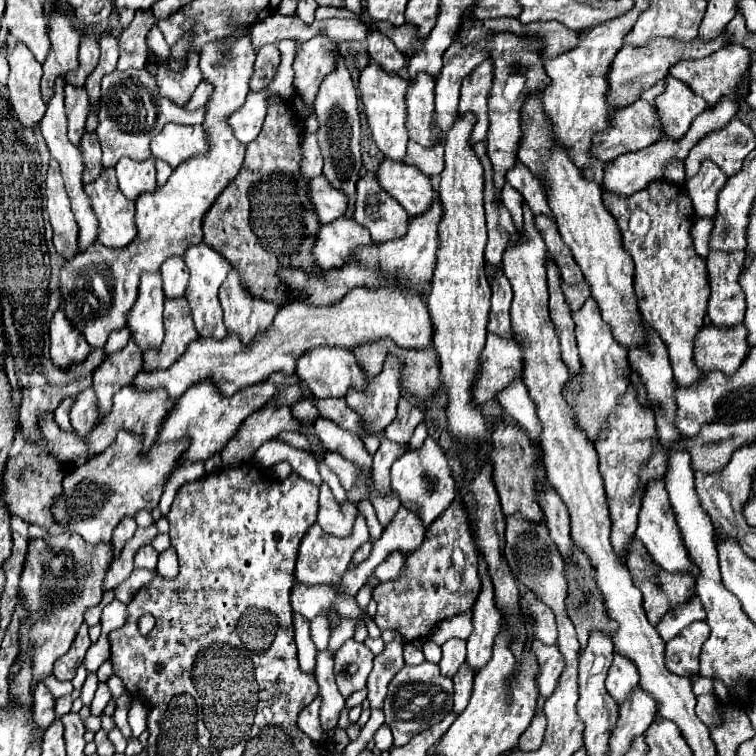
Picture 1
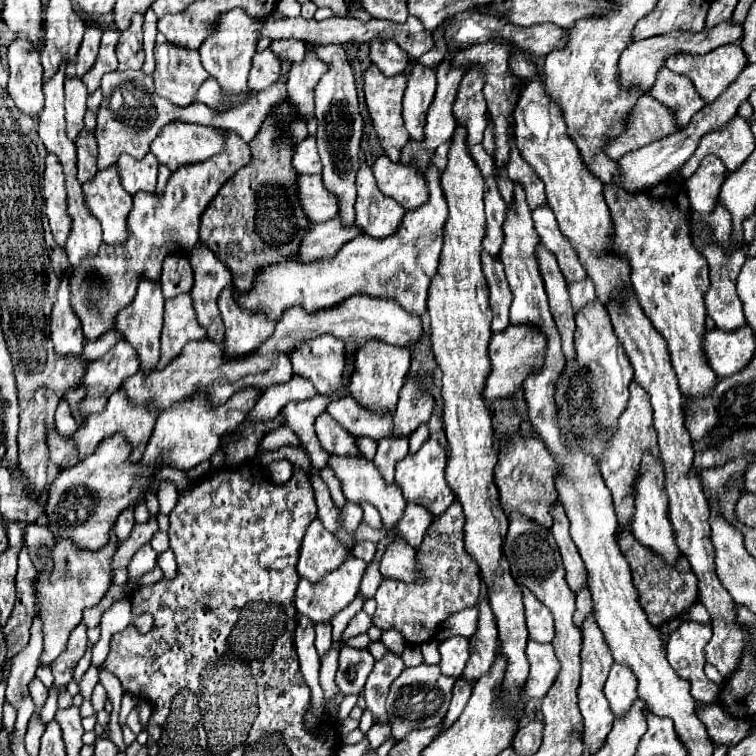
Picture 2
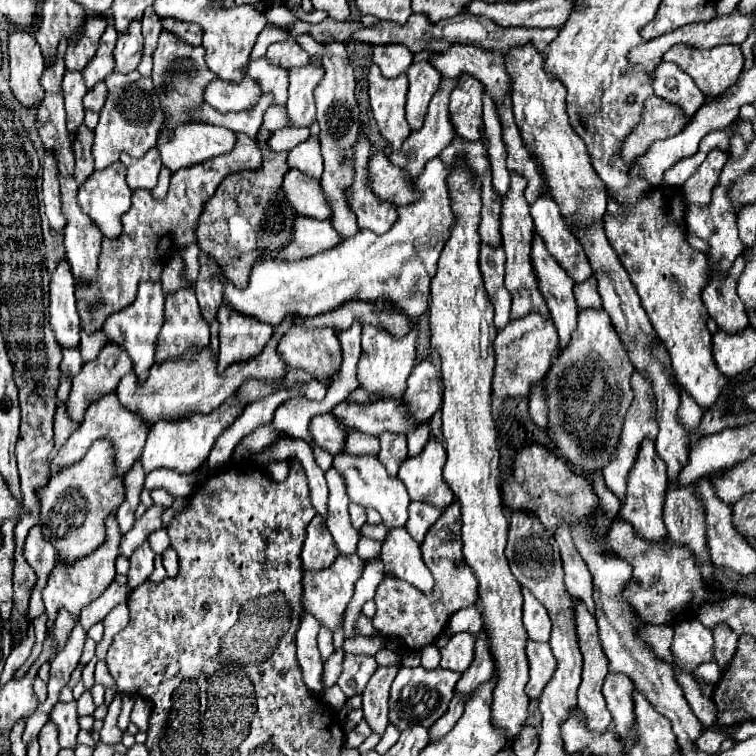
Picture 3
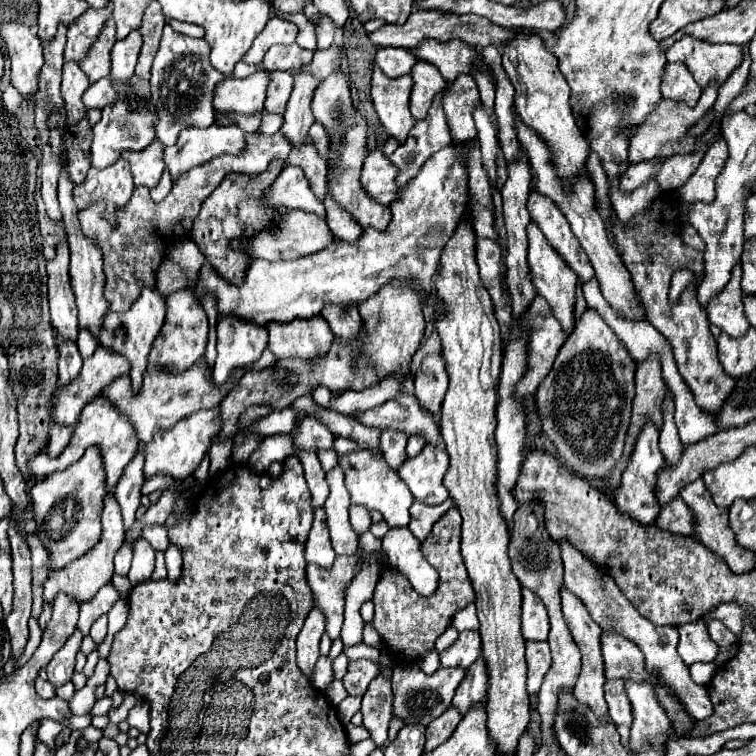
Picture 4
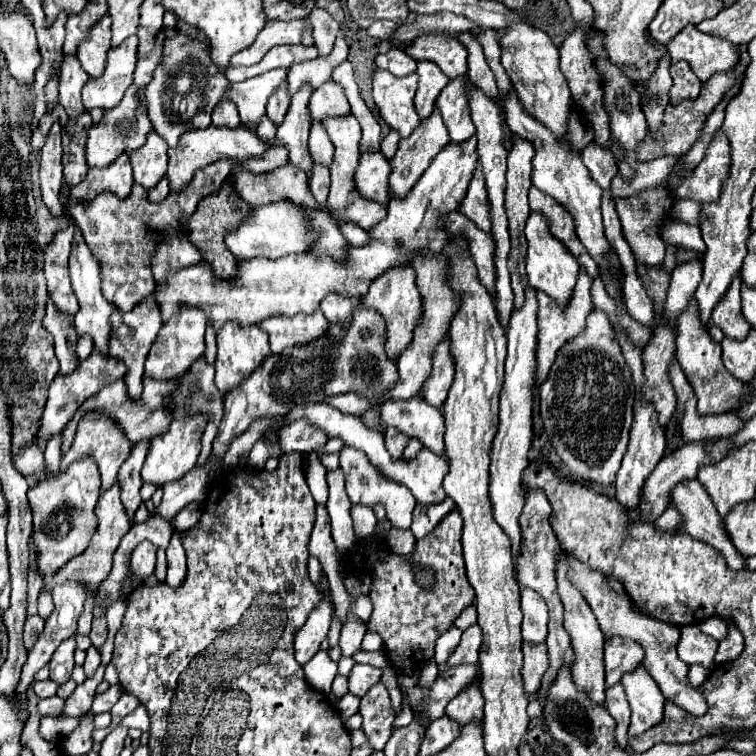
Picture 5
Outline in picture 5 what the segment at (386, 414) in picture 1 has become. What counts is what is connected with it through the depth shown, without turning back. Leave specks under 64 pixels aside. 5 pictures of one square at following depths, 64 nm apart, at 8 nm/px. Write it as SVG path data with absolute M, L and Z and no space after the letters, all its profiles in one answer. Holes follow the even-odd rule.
M410 264L402 266L392 266L384 274L380 274L372 284L368 294L362 298L362 304L368 308L378 310L386 324L388 324L388 342L386 342L386 352L390 358L398 358L400 352L410 344L412 340L412 330L422 316L422 304L420 304L420 292L416 288L416 274Z

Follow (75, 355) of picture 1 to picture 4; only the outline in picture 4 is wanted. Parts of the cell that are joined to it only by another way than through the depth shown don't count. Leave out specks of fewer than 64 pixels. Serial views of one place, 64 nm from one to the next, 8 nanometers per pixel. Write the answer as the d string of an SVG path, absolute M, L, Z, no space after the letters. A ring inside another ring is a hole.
M66 242L56 246L56 256L48 260L48 300L50 300L50 318L52 326L66 338L78 338L78 310L74 302L74 294L70 288L68 276L68 258L70 250L66 250Z

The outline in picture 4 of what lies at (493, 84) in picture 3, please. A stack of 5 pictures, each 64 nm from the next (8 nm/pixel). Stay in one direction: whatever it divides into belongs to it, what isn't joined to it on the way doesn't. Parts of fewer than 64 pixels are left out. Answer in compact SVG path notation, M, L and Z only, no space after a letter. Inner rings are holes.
M426 38L426 42L422 42L422 46L418 46L418 50L412 52L420 60L436 64L436 68L448 82L452 82L458 74L470 74L474 64L482 58L478 52L474 52L474 48L470 48L462 40L438 42Z

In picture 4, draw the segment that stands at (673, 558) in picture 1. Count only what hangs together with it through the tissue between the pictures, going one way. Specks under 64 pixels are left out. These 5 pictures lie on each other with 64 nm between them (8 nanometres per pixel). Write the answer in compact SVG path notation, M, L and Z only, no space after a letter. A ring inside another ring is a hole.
M646 422L646 426L642 426L642 430L638 434L638 442L634 444L634 450L630 454L630 462L628 462L626 470L622 472L618 490L614 490L614 502L616 502L618 510L628 512L634 520L644 522L644 524L654 524L654 520L658 518L658 512L660 512L658 500L654 496L656 472L664 466L664 458L658 448L658 434L660 434L660 430L654 426L654 422Z

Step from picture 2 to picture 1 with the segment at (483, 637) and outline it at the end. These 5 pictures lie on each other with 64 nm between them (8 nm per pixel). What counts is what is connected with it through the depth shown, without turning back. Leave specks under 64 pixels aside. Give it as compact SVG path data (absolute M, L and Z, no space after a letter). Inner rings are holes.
M488 574L482 576L482 592L472 608L474 630L468 638L468 658L466 664L478 672L492 658L494 638L502 630L502 614L494 604L494 588Z

